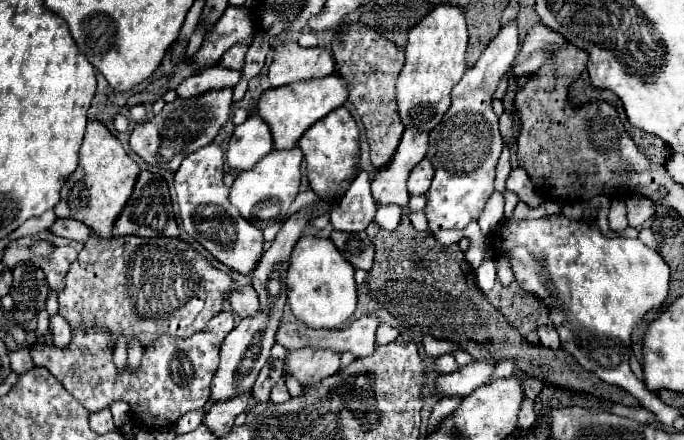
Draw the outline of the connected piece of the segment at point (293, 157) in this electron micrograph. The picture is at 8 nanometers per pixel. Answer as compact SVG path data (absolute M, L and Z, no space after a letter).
M297 146L291 150L271 150L253 166L253 170L245 170L235 178L229 202L241 212L243 218L247 218L247 222L253 222L253 226L261 230L279 224L281 220L285 220L285 216L289 214L289 206L299 194L301 160L303 152Z

